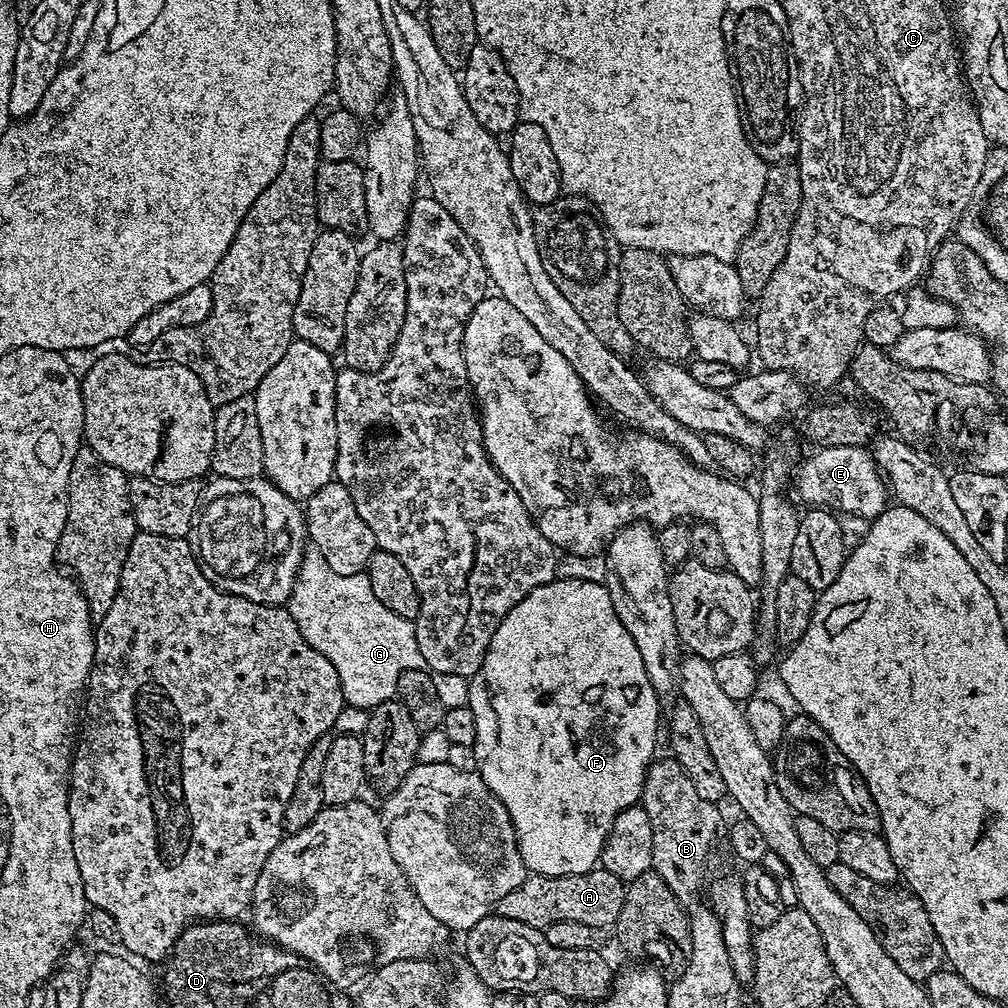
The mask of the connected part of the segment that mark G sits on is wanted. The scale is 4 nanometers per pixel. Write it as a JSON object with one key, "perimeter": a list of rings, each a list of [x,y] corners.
{"perimeter":[[[315,550],[305,551],[300,573],[294,582],[294,590],[290,594],[286,607],[306,643],[314,646],[318,654],[324,654],[330,660],[330,666],[338,670],[344,703],[349,709],[371,710],[374,706],[393,699],[396,696],[398,678],[403,672],[426,668],[422,650],[418,650],[415,623],[394,614],[394,610],[386,610],[386,606],[378,602],[367,574],[352,577],[334,574]]]}

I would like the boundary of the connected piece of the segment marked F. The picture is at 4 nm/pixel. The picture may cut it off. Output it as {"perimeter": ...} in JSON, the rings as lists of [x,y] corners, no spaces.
{"perimeter":[[[557,578],[530,590],[530,594],[522,598],[522,602],[518,602],[518,606],[514,606],[514,610],[510,610],[506,618],[500,620],[498,630],[494,630],[490,638],[490,646],[486,650],[482,666],[467,684],[466,707],[474,714],[476,730],[476,741],[470,752],[471,755],[476,755],[475,767],[482,782],[486,782],[486,786],[498,797],[502,806],[506,806],[514,822],[518,850],[529,873],[540,876],[576,875],[586,874],[597,867],[606,838],[614,826],[614,818],[618,818],[622,810],[641,803],[644,779],[648,767],[657,755],[656,731],[659,728],[661,731],[662,728],[662,702],[656,696],[654,686],[650,686],[650,678],[646,678],[646,666],[642,666],[642,654],[638,654],[634,638],[630,638],[618,614],[614,614],[614,602],[610,602],[607,587],[598,581]]]}

